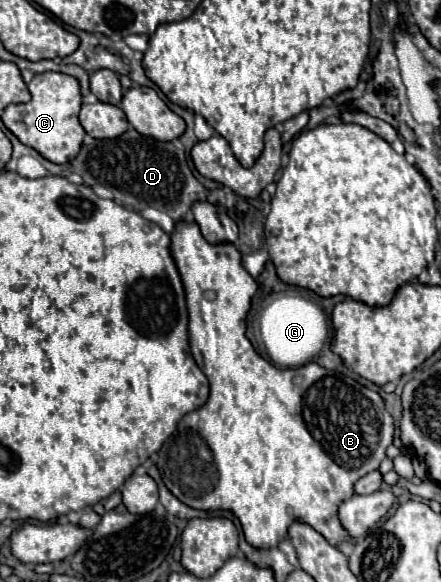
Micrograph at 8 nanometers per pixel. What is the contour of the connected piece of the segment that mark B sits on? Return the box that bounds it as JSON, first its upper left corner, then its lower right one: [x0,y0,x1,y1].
[157,223,393,549]

